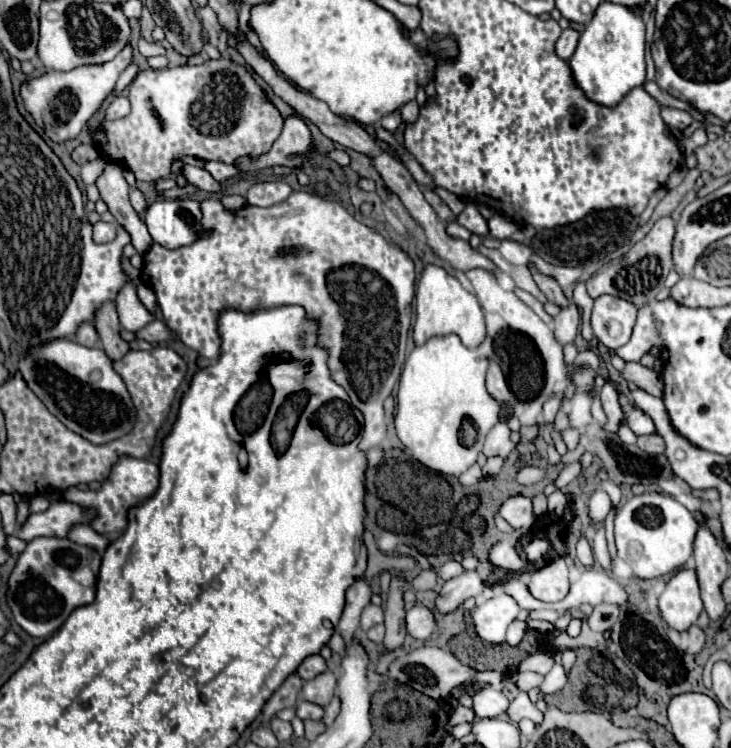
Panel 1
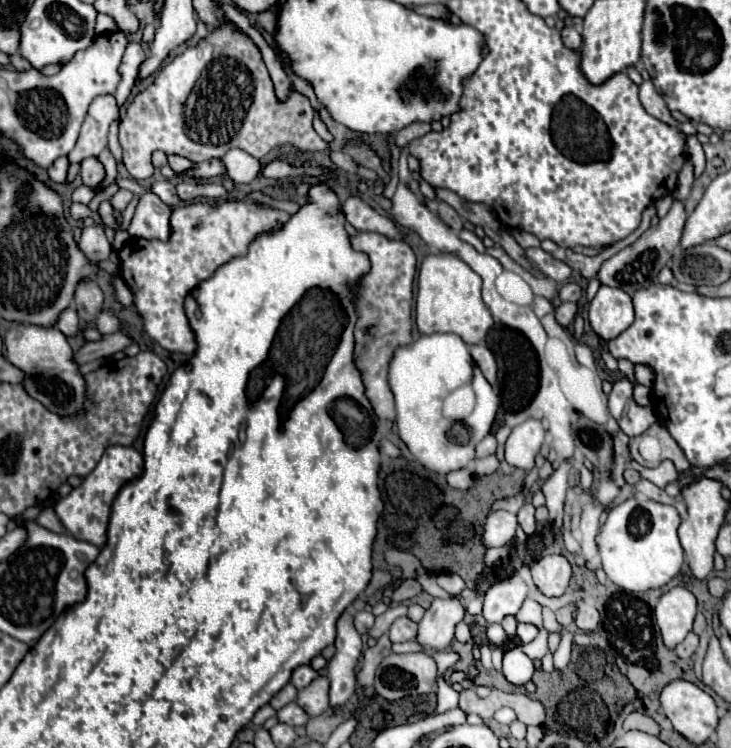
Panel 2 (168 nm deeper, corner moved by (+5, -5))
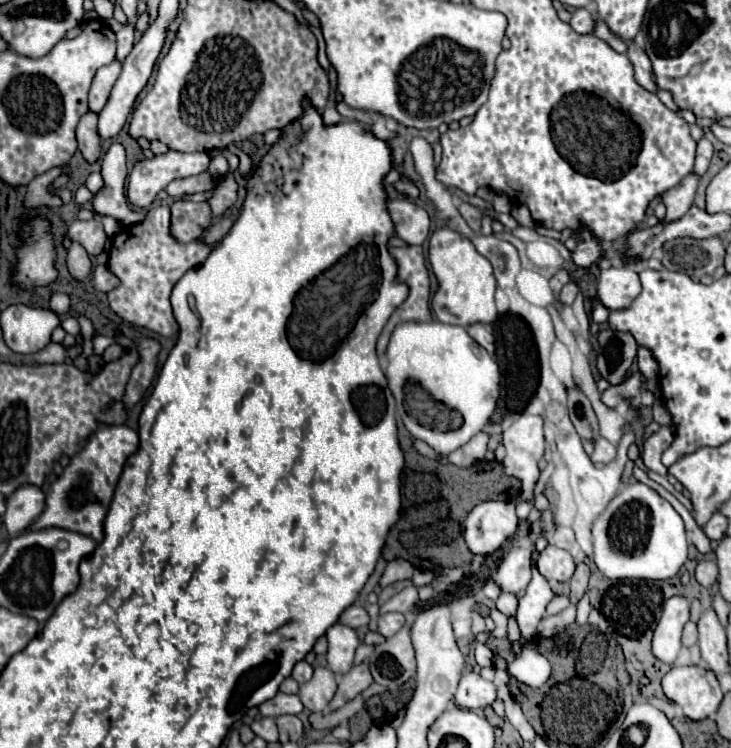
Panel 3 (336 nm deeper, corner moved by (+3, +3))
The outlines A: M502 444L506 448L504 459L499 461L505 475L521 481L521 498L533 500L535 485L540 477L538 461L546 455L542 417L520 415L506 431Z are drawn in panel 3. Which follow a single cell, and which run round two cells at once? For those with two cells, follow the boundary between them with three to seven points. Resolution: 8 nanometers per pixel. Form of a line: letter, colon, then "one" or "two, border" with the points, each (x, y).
A: one

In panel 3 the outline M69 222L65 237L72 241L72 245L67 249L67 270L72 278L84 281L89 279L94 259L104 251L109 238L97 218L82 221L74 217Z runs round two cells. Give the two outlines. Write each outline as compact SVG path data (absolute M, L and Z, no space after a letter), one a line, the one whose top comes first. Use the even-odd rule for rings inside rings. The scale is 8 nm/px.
M74 217L73 221L70 219L69 222L65 237L80 243L92 259L104 251L109 238L106 236L101 221L98 221L97 218L82 221Z
M72 241L72 245L67 249L66 265L72 278L78 281L89 279L89 274L94 266L94 259L88 256L88 253L80 243Z

